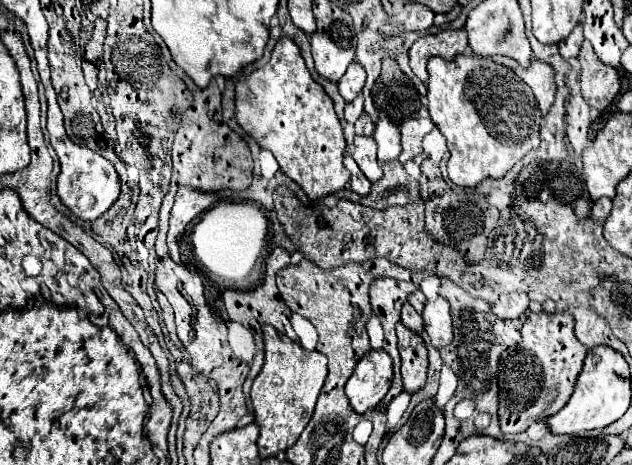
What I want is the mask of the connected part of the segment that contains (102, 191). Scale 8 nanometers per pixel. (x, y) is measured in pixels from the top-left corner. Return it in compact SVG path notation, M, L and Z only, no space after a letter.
M45 55L37 57L37 71L39 71L41 81L45 85L45 95L47 95L47 103L49 103L47 131L49 131L49 137L51 137L51 145L53 145L53 149L55 149L59 161L61 161L61 173L59 173L59 179L57 179L57 195L63 201L63 205L67 205L73 211L73 215L77 215L79 219L85 219L85 221L93 221L99 215L103 215L113 205L113 201L119 197L117 171L113 169L113 165L105 157L97 155L95 151L91 151L87 147L75 145L67 137L65 125L63 125L63 113L57 105L57 95L55 95L55 89L51 85L51 77L49 77L49 61L47 61Z

